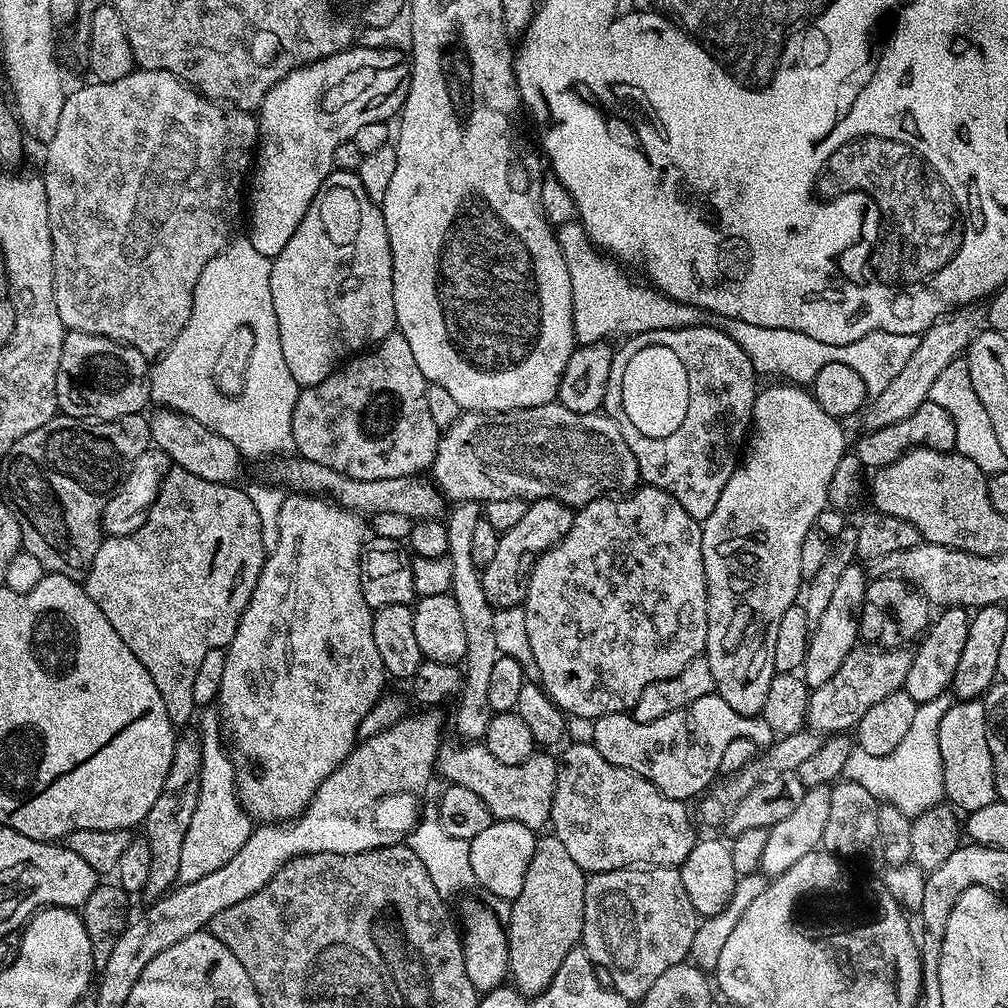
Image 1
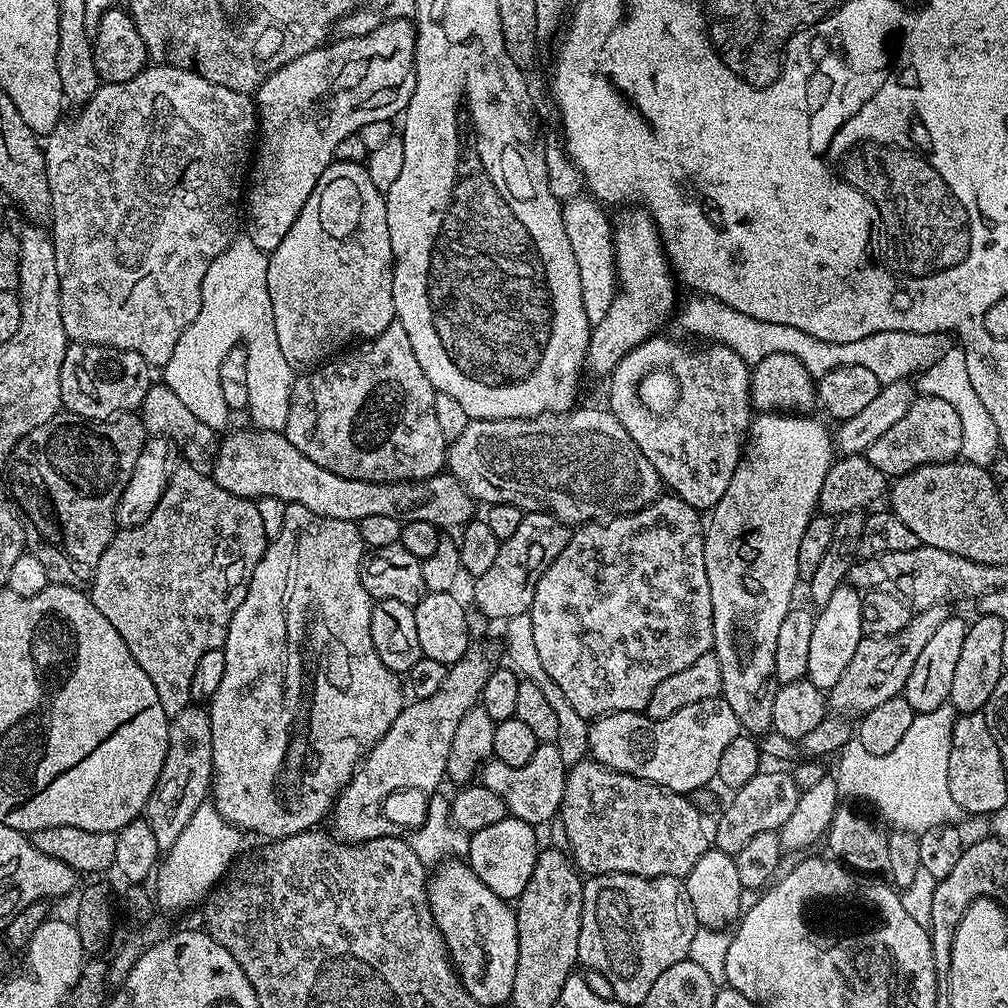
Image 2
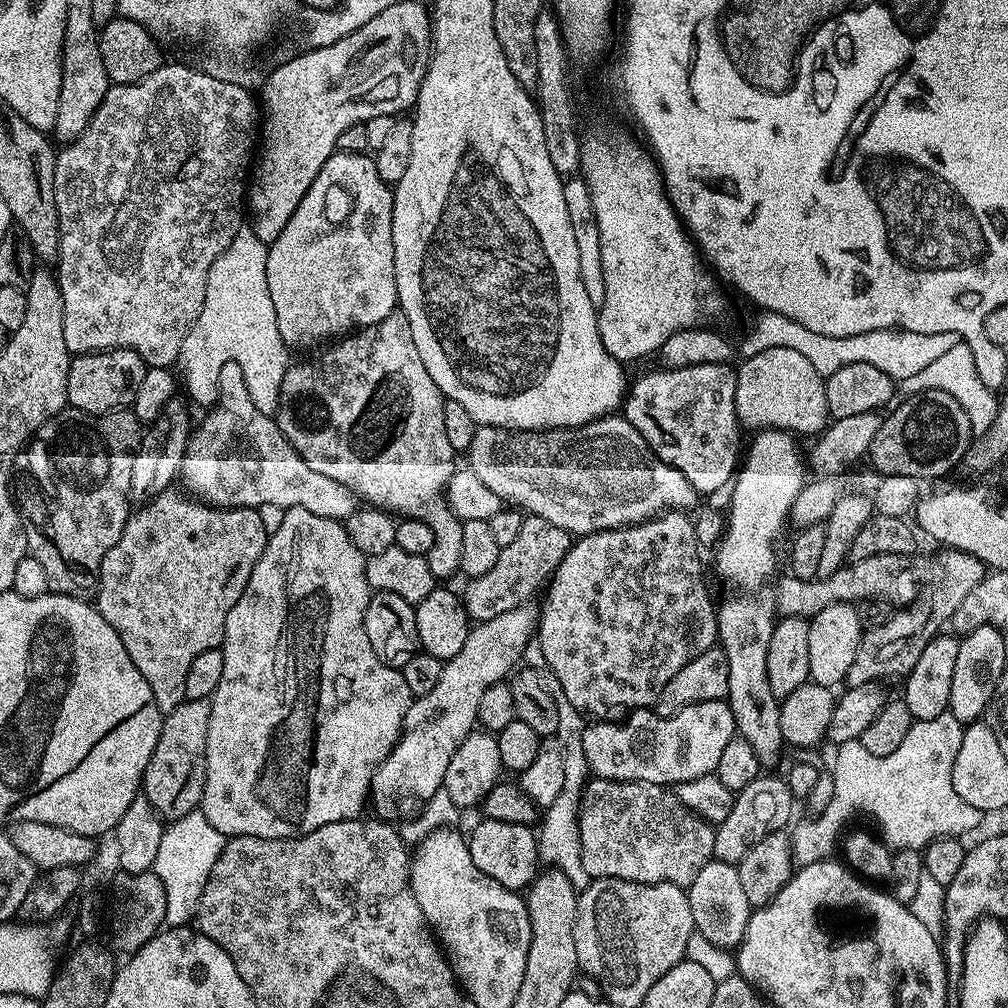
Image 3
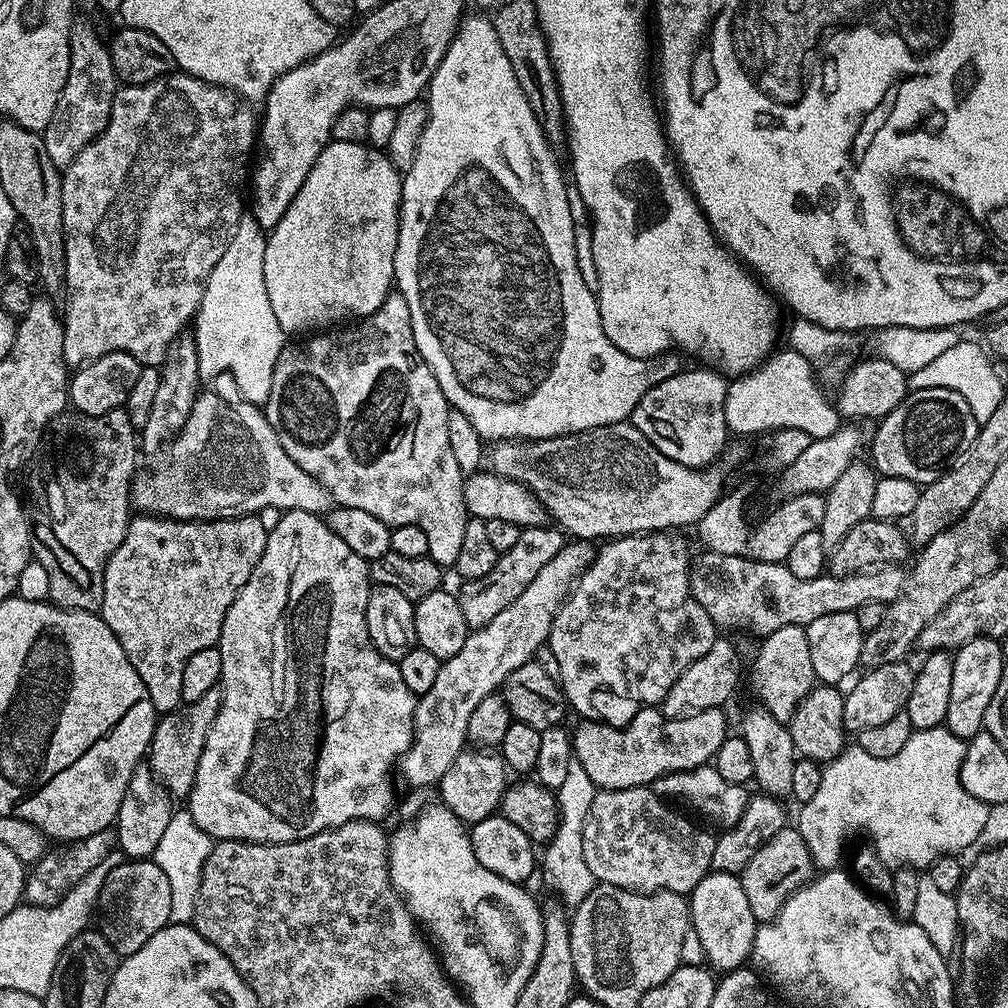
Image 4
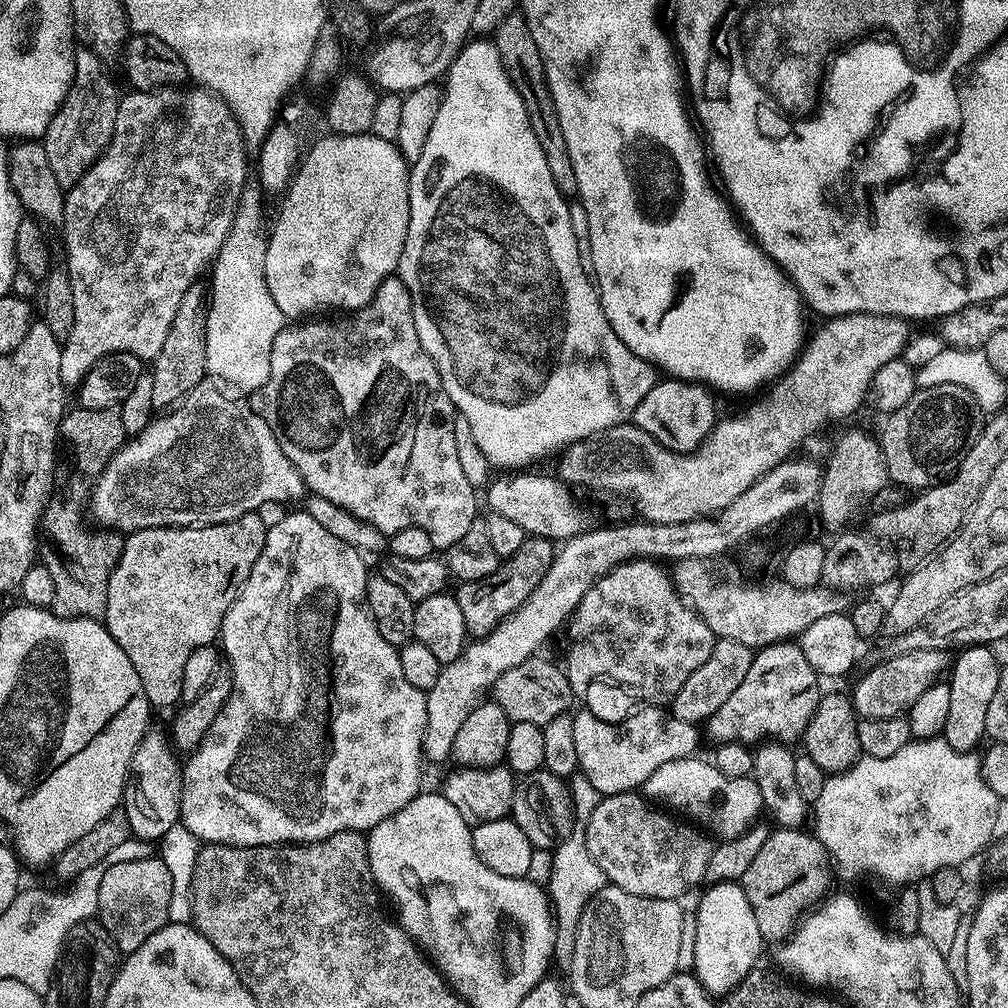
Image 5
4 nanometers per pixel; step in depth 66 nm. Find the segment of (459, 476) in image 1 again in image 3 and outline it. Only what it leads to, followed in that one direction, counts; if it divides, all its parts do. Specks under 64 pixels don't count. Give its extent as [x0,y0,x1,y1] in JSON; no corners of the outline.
[466,414,698,538]

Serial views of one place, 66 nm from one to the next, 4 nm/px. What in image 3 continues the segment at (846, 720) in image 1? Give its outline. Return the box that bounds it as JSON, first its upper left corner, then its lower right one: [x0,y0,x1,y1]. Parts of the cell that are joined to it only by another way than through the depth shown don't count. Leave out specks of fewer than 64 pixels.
[847,548,986,688]

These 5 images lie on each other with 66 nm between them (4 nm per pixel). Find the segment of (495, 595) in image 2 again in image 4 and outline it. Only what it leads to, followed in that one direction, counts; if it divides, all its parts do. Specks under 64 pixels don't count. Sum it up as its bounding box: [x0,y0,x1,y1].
[455,526,566,630]

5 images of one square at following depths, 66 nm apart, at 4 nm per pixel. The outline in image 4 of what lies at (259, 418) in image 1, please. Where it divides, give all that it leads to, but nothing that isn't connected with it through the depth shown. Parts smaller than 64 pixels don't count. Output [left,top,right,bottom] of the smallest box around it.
[194,214,286,406]

